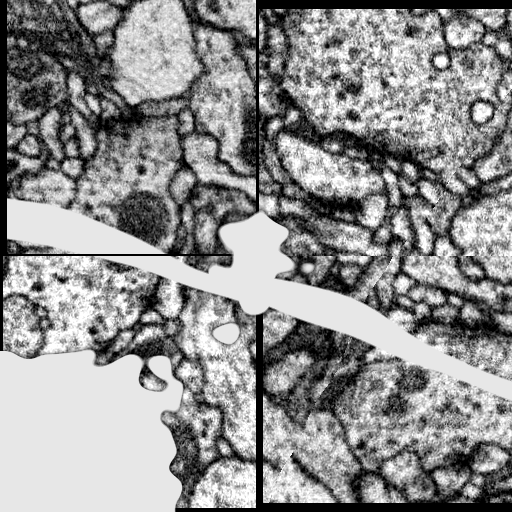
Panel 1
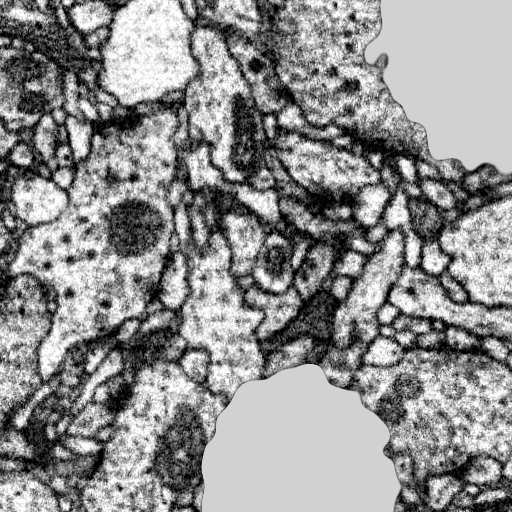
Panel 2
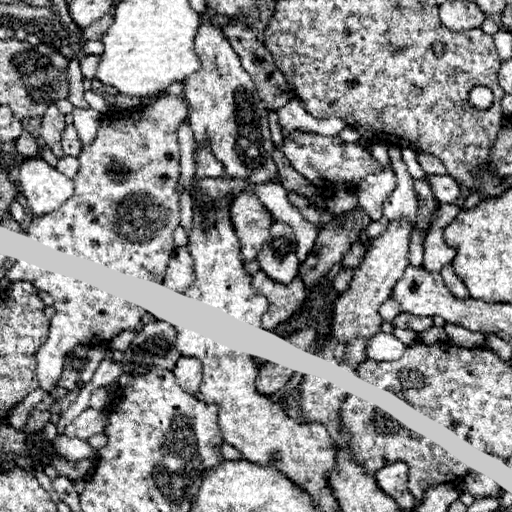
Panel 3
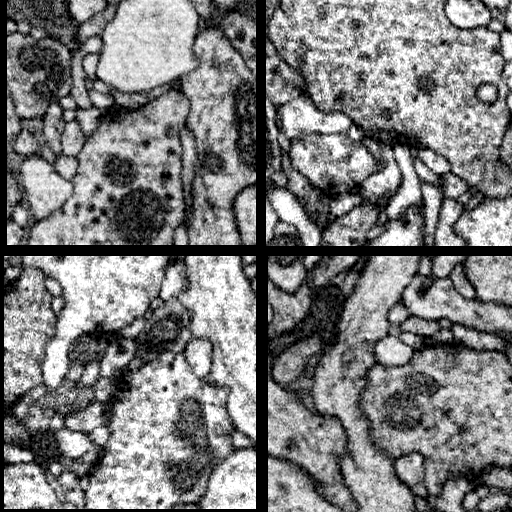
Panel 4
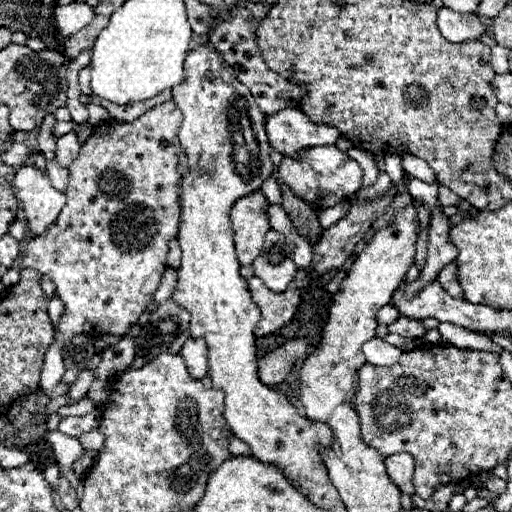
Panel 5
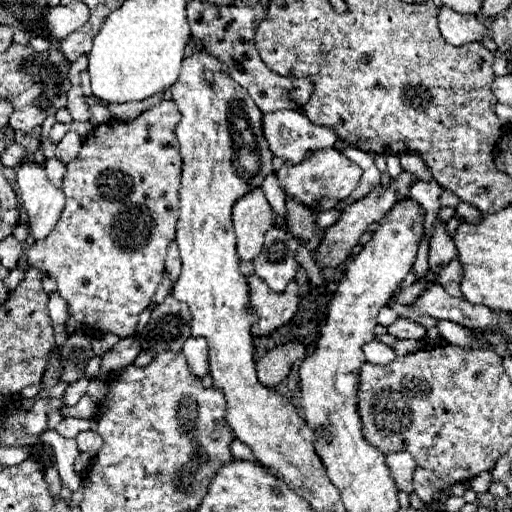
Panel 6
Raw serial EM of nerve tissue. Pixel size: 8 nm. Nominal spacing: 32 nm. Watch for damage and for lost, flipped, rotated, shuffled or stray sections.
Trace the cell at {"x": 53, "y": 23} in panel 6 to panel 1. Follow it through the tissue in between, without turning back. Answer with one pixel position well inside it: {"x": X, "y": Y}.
{"x": 100, "y": 16}

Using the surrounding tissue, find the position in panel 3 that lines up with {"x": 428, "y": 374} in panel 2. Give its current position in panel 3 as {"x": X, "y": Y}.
{"x": 430, "y": 369}

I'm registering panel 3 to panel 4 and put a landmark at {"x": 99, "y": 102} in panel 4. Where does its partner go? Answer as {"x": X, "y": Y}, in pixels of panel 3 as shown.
{"x": 98, "y": 104}

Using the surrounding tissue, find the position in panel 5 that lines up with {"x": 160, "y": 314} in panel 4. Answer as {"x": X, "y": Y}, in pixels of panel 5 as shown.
{"x": 156, "y": 317}

